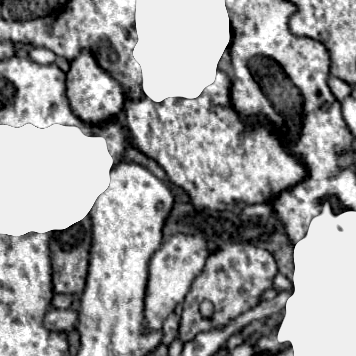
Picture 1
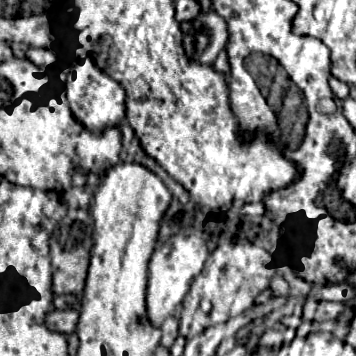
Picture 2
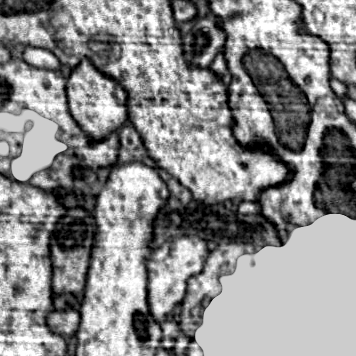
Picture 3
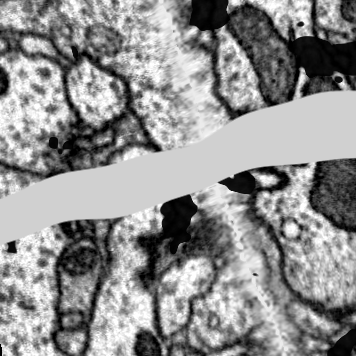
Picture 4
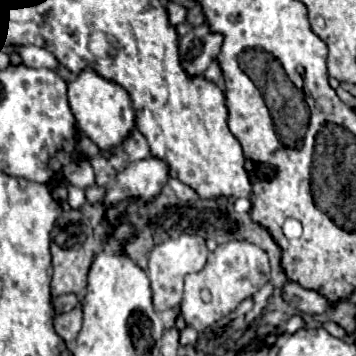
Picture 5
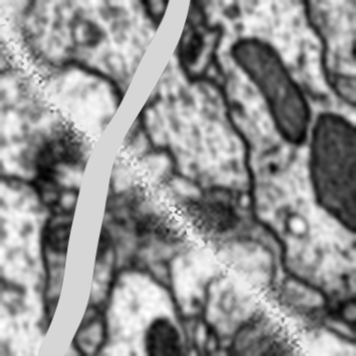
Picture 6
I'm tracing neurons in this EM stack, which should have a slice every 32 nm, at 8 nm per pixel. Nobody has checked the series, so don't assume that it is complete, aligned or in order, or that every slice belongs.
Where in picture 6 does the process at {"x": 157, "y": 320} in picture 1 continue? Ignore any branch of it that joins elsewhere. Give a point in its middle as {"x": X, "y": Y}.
{"x": 191, "y": 272}

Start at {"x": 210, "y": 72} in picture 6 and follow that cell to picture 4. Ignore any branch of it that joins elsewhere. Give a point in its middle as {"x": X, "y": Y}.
{"x": 206, "y": 37}

